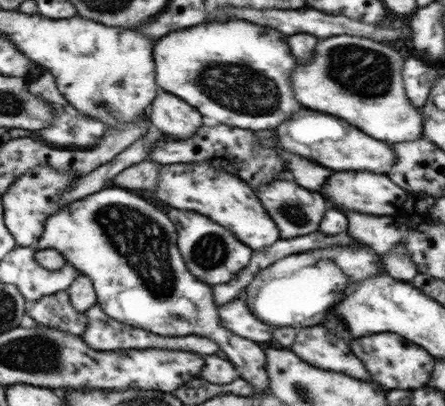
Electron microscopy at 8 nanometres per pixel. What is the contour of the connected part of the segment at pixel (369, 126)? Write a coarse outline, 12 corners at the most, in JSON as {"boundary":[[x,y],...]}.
{"boundary":[[367,37],[295,64],[303,108],[388,144],[425,137],[401,52]]}

